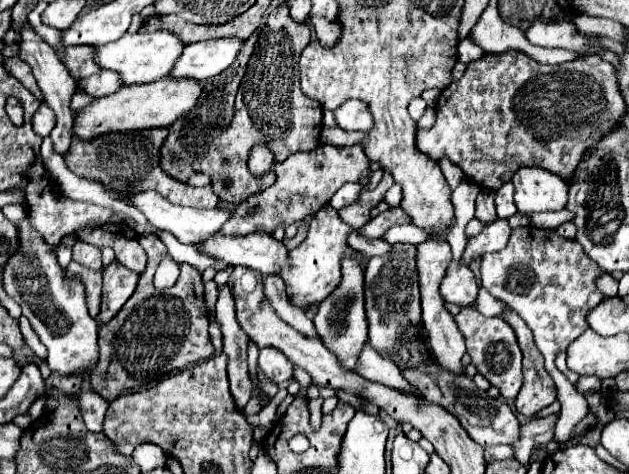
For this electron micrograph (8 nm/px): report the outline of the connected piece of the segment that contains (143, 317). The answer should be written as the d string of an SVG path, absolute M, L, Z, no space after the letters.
M141 235L141 247L147 254L147 265L141 273L135 293L107 325L99 327L99 363L89 373L93 391L113 401L123 391L153 387L171 371L205 361L213 355L209 339L209 317L203 301L201 273L187 263L180 264L177 283L165 291L155 289L153 278L159 261L167 255L165 243L155 235Z

